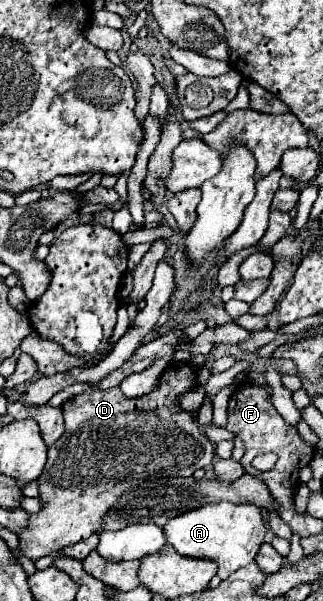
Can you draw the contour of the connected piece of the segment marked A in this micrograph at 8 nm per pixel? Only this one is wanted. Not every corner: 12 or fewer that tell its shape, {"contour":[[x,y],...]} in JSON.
{"contour":[[206,504],[164,526],[178,554],[226,580],[260,550],[254,504]]}

